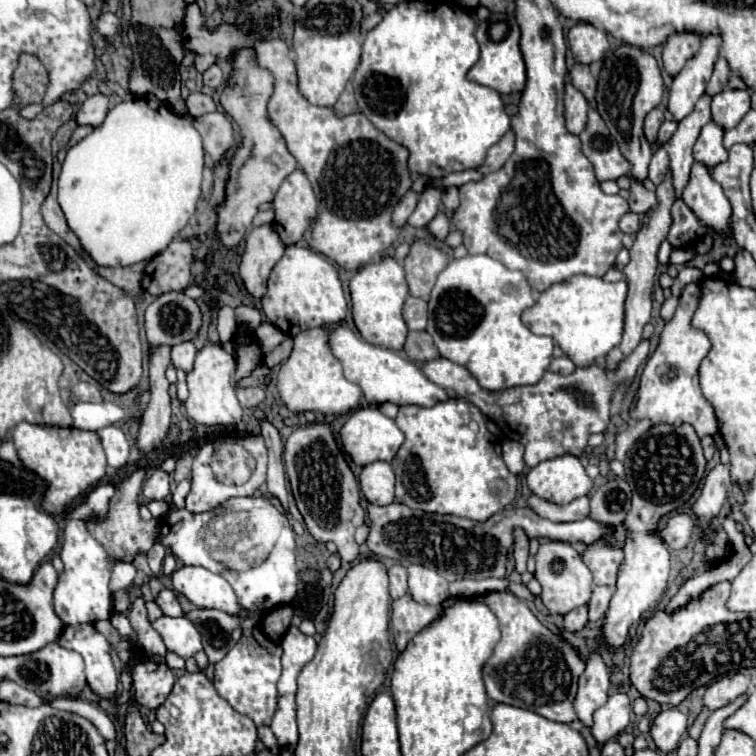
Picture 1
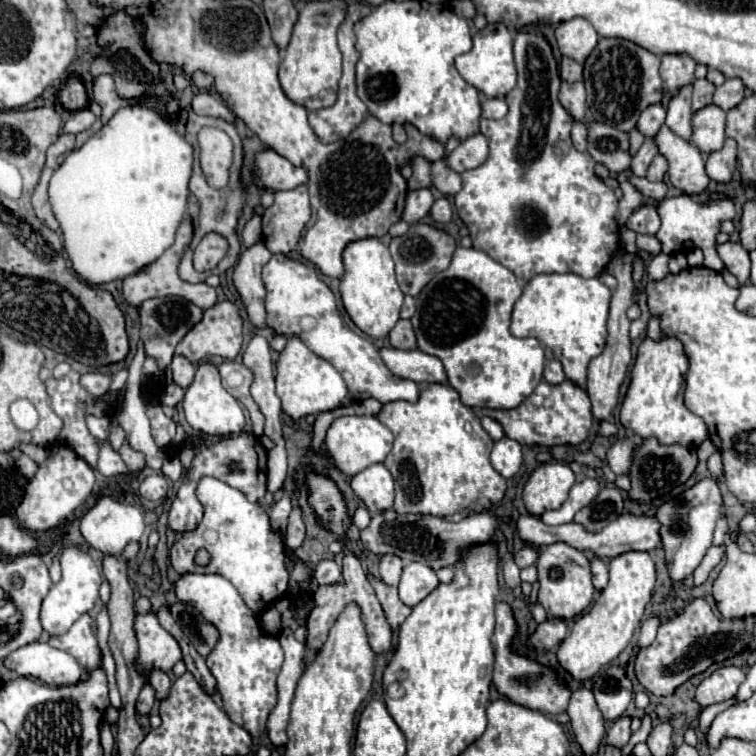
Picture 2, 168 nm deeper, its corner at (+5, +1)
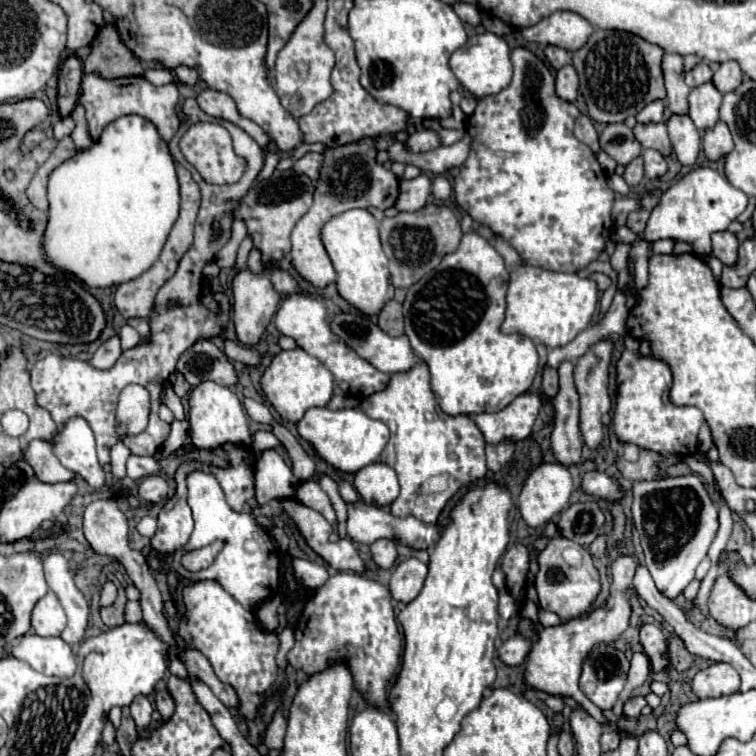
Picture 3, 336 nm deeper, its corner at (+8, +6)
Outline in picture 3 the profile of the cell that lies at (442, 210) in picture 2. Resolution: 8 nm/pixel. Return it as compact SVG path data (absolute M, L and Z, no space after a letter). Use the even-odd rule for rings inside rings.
M436 176L434 182L432 182L432 194L438 198L438 200L446 200L452 192L452 186L448 182L446 176Z

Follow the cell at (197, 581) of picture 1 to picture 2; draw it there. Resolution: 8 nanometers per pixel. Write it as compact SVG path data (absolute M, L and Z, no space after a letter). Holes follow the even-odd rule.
M185 573L175 581L177 599L193 605L205 619L219 627L221 639L207 657L207 667L217 681L217 693L221 695L223 709L233 723L239 723L253 737L265 731L267 715L277 703L275 681L283 663L283 649L271 635L263 635L255 613L245 605L237 589L221 575Z

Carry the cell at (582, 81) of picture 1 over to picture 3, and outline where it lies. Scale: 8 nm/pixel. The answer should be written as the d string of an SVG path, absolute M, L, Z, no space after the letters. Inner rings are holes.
M546 46L544 56L550 62L550 66L556 68L556 70L560 70L564 64L572 62L572 54L568 50L564 50L564 48L558 48L558 46Z

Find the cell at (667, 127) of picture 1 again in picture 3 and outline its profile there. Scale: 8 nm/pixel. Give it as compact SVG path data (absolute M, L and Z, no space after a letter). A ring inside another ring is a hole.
M636 158L636 160L632 160L632 162L626 166L626 170L624 170L624 180L626 180L628 186L638 186L640 180L642 180L642 176L644 176L642 158Z

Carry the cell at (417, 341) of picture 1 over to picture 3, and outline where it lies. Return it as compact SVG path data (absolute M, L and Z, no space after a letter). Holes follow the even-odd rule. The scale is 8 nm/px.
M390 300L384 304L384 308L378 314L378 326L390 334L390 336L402 336L404 334L404 322L402 322L402 304L396 300Z

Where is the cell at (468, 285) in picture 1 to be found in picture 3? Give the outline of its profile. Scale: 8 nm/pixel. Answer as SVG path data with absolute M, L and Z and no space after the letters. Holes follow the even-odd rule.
M466 232L458 250L446 254L442 262L408 288L404 300L404 328L412 350L428 364L430 382L440 410L448 416L472 416L480 412L496 412L520 396L538 372L538 352L530 338L522 334L502 334L500 324L506 310L506 288L510 272L492 244L476 234Z

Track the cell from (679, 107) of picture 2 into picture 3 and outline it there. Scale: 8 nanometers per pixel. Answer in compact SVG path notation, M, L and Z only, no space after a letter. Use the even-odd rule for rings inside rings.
M672 116L668 122L672 150L682 166L692 166L700 152L700 134L690 116Z

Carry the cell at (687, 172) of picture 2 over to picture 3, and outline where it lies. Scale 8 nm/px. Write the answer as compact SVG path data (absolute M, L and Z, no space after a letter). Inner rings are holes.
M664 122L658 124L636 124L634 126L634 136L642 144L642 148L654 148L662 152L664 156L670 152L672 142L668 138L668 130Z

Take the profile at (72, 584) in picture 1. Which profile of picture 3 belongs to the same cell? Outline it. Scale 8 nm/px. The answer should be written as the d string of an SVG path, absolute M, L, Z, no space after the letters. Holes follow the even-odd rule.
M48 592L32 610L32 628L38 636L60 636L64 626L66 614L62 612L56 594Z

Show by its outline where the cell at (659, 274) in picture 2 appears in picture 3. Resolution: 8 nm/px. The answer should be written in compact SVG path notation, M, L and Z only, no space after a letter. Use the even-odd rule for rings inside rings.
M666 238L666 240L656 240L654 244L652 244L652 252L654 254L672 254L672 250L674 250L674 240L672 238Z

